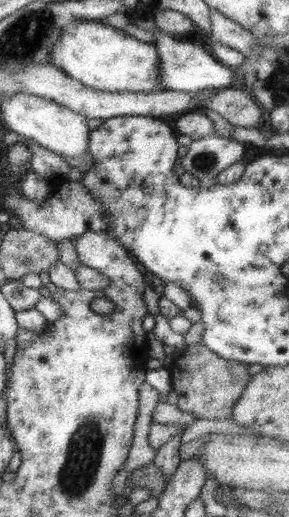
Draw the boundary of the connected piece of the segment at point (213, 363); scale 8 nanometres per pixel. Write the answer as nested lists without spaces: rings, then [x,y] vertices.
[[[201,342],[188,345],[188,349],[174,359],[168,360],[172,389],[178,395],[176,405],[197,419],[225,420],[230,418],[234,404],[242,396],[250,379],[246,364],[230,361],[210,351]]]

